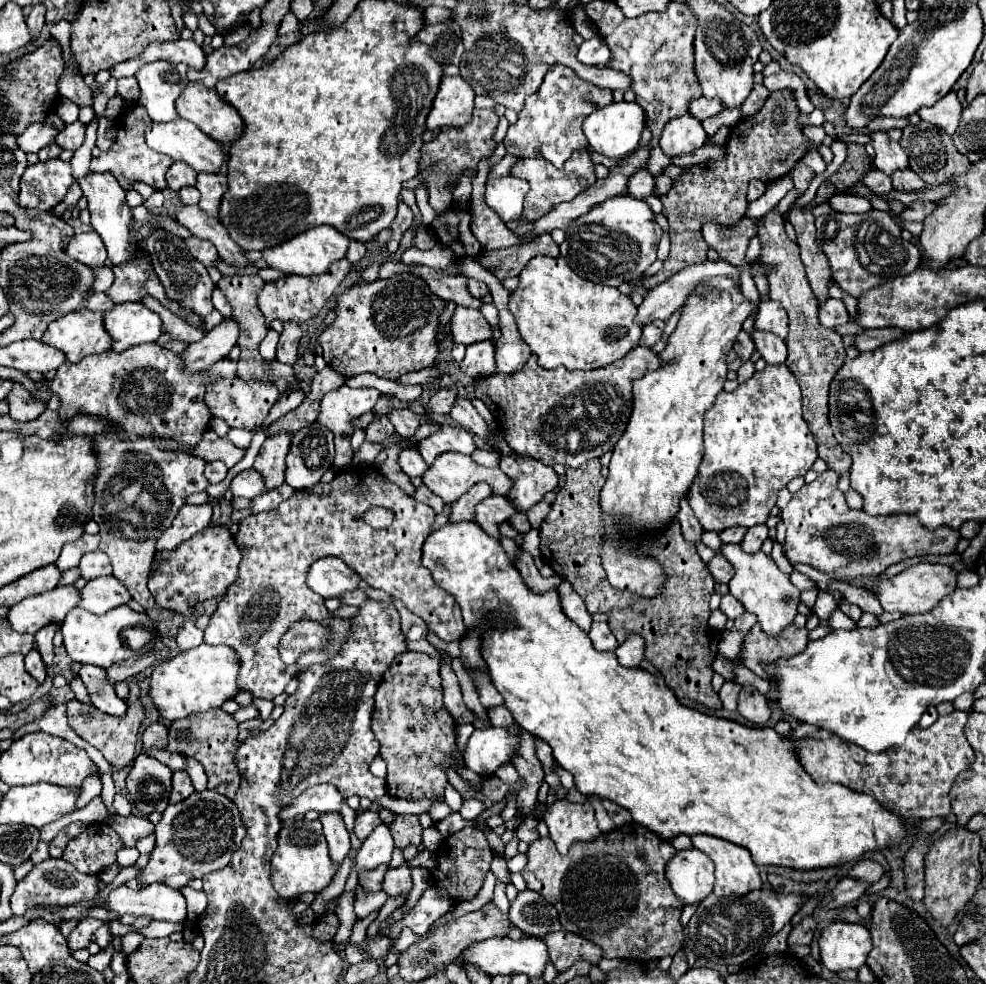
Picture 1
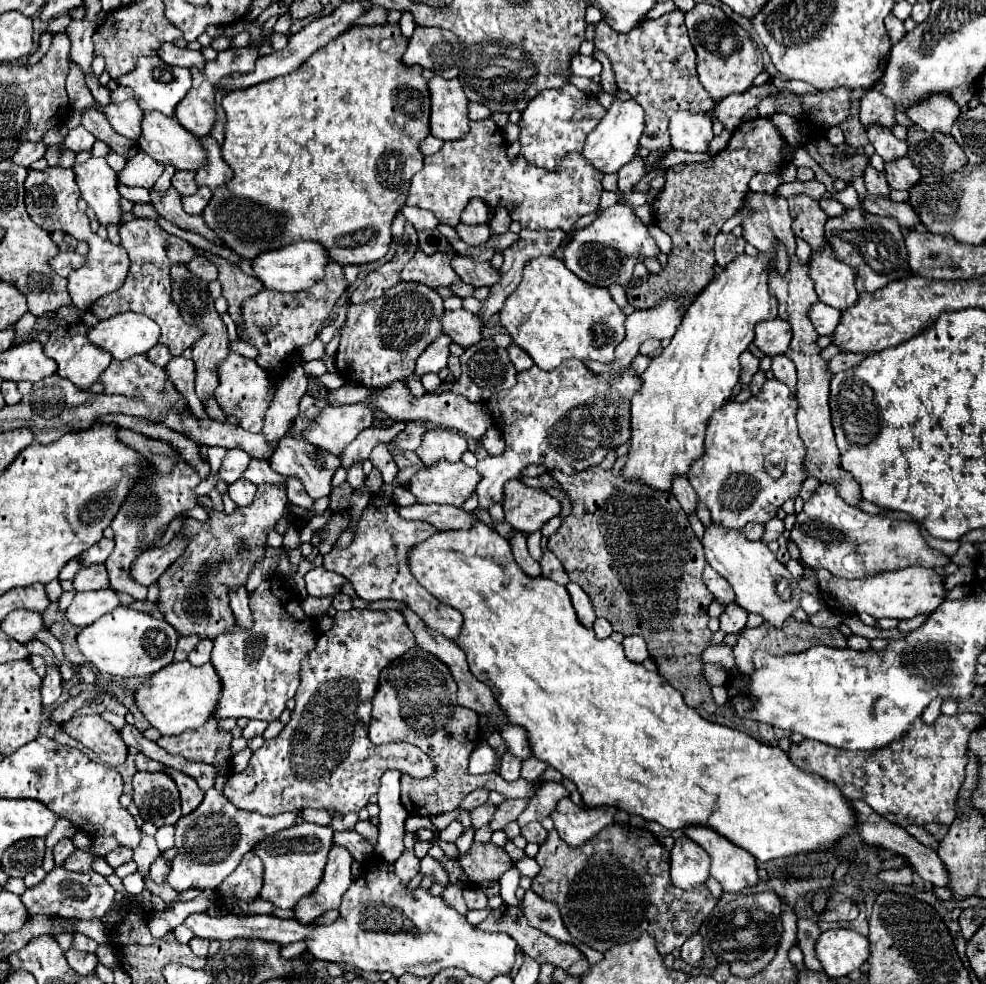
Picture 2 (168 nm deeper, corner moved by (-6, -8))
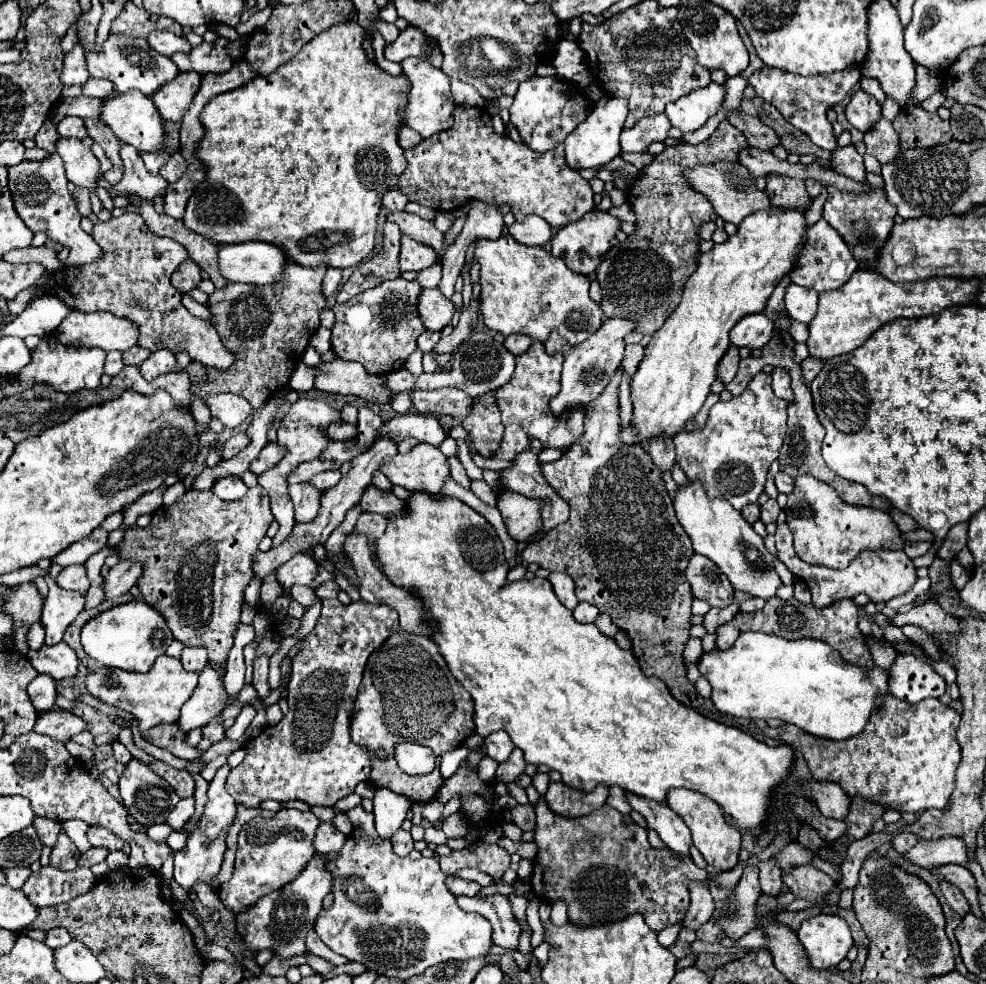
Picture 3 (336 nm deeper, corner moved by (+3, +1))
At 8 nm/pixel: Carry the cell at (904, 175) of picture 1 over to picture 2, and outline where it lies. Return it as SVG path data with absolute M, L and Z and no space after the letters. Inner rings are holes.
M908 157L886 165L886 177L892 189L904 189L910 191L920 181L920 171L910 163Z

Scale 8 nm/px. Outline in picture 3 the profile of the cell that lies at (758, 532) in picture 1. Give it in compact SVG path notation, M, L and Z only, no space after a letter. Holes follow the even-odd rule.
M769 498L769 500L761 506L761 520L763 520L763 524L775 522L779 512L781 512L781 508L777 506L777 500L771 500L771 498Z

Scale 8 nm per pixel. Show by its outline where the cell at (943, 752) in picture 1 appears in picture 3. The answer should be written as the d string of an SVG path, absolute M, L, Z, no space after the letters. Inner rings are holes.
M887 696L879 700L877 708L873 710L865 726L865 732L843 742L811 736L791 724L784 724L778 728L767 726L763 734L770 738L777 737L783 744L791 744L795 750L799 750L815 780L837 782L849 796L863 796L865 800L875 800L899 812L923 812L929 808L943 808L951 792L955 790L955 770L961 762L961 748L955 738L957 728L959 714L953 708L941 704L937 698L927 698L917 704L905 704L895 696Z

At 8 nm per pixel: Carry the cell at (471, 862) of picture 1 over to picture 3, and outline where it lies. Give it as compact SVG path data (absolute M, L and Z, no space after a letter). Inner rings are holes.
M475 844L473 850L453 850L451 852L451 864L441 864L443 872L447 876L455 876L461 868L477 868L485 874L489 874L495 882L501 880L503 872L509 868L511 858L507 850L499 848L497 844Z

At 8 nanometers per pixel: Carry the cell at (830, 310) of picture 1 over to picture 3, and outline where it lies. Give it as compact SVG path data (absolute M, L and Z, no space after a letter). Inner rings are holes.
M789 284L785 290L787 314L793 320L799 320L803 324L809 324L813 320L815 310L817 310L817 300L819 300L819 294L811 288Z

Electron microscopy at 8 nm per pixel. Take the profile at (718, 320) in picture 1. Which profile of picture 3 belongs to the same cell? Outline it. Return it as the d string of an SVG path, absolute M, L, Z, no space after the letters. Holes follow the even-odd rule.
M769 206L767 210L759 210L747 216L737 232L727 238L723 244L715 244L709 252L699 254L697 270L689 276L685 284L683 298L673 314L667 318L661 330L657 330L651 342L645 346L645 356L639 364L637 374L631 382L631 398L633 398L633 424L639 430L639 442L647 442L657 434L671 434L683 430L689 418L693 418L705 398L709 396L709 388L715 382L717 364L729 348L729 330L749 314L763 312L771 292L779 284L779 280L795 268L795 260L805 244L807 220L805 210L801 208L777 208Z

